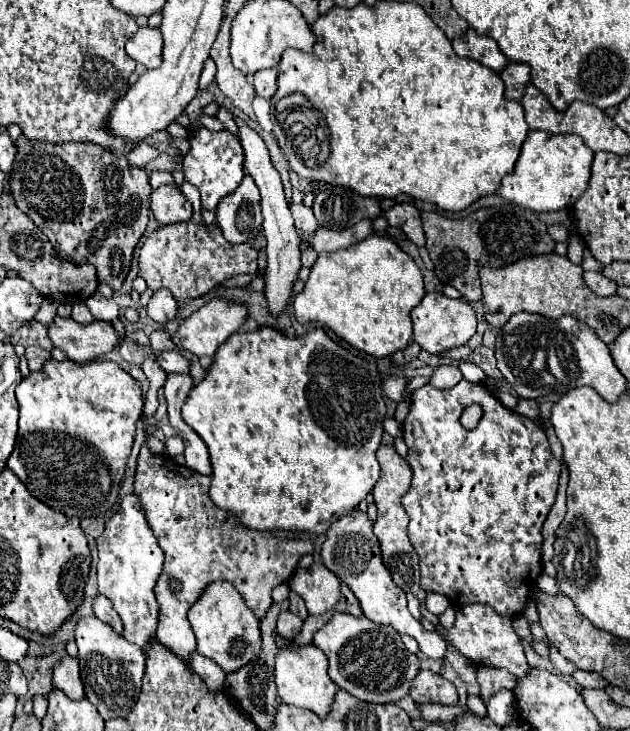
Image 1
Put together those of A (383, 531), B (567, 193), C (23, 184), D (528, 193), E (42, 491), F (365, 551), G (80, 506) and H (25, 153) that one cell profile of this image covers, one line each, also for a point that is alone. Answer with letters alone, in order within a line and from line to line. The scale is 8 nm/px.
A
B D
C H
E G
F

